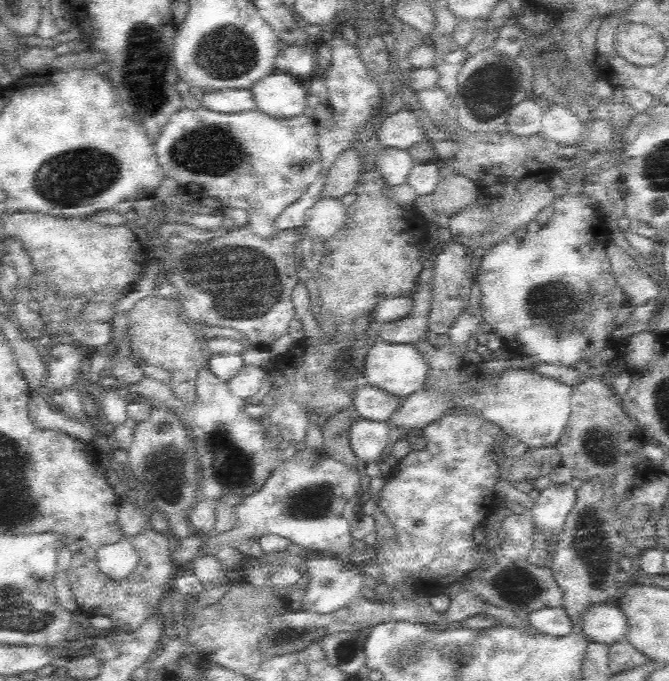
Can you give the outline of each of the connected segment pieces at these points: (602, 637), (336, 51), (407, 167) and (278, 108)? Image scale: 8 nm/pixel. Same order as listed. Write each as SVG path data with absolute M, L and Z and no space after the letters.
M592 604L580 616L580 628L588 642L606 644L608 648L622 640L626 634L626 616L624 612L612 604Z
M336 36L334 40L328 40L330 48L332 48L332 64L330 68L320 74L320 78L326 84L328 90L328 102L330 102L330 110L334 112L334 120L336 124L332 128L322 128L318 126L318 150L320 150L320 174L316 178L314 184L310 184L310 188L294 202L290 204L274 222L276 232L286 232L286 230L296 230L298 226L304 226L306 222L306 214L308 210L322 200L322 188L326 182L326 176L330 172L330 168L336 164L336 160L350 148L354 148L356 144L354 138L358 138L358 134L362 134L362 128L366 126L366 122L378 114L380 110L380 102L382 102L382 86L378 82L374 82L370 78L368 68L364 66L364 62L360 60L360 52L354 40L348 40L344 36Z
M380 148L376 152L376 170L388 186L406 184L406 178L416 162L408 150L400 148Z
M274 72L274 74L264 76L262 80L254 82L252 84L252 98L254 98L254 104L260 112L264 112L268 116L274 116L274 118L282 118L282 120L300 116L308 110L308 104L306 104L308 86L304 82L296 82L294 76L280 74L280 72Z

